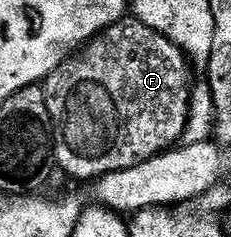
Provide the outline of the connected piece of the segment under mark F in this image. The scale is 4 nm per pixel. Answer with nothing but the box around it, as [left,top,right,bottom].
[43,24,195,182]

